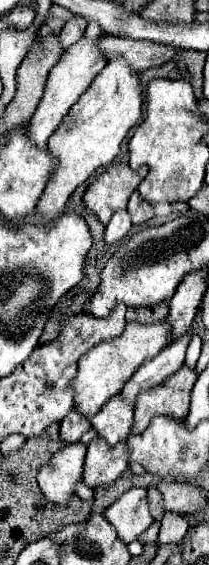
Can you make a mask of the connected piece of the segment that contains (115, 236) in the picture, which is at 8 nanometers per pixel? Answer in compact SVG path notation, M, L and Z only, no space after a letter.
M118 210L106 226L104 240L106 240L106 244L116 244L122 238L126 238L130 234L130 230L132 230L132 220L130 220L128 210Z

